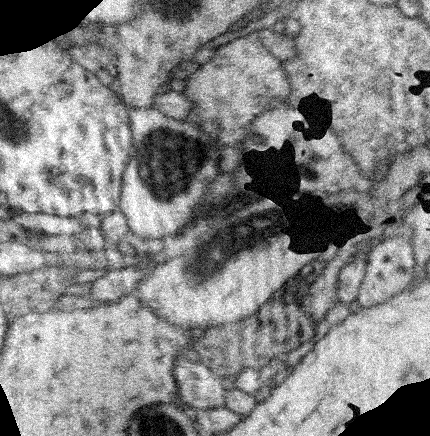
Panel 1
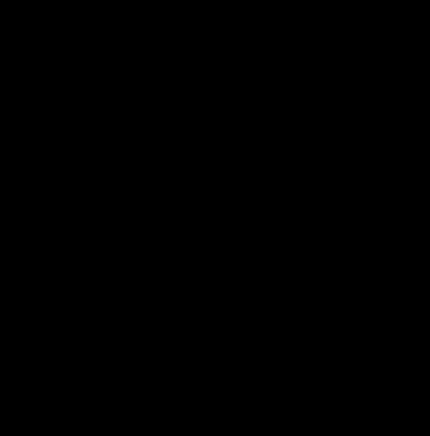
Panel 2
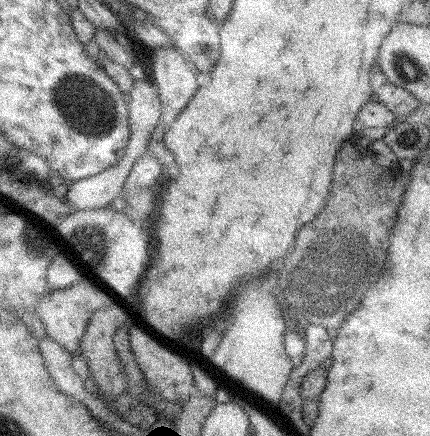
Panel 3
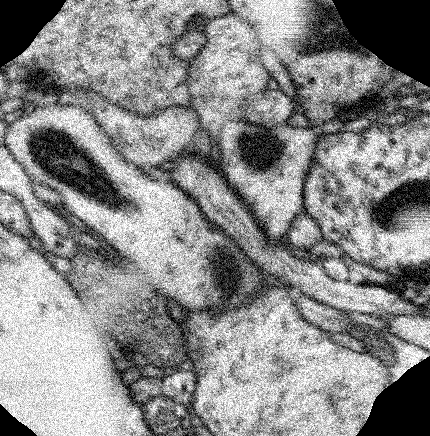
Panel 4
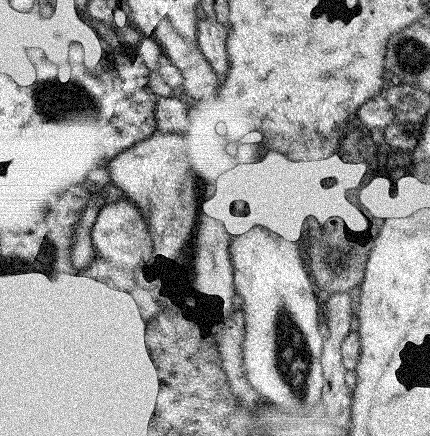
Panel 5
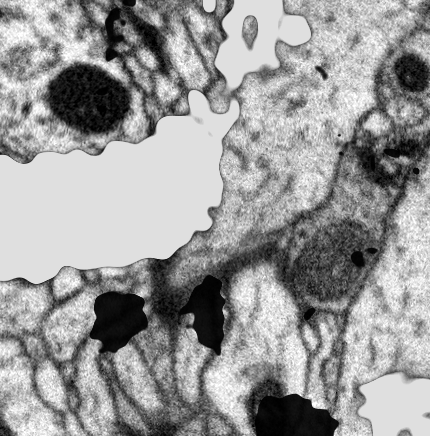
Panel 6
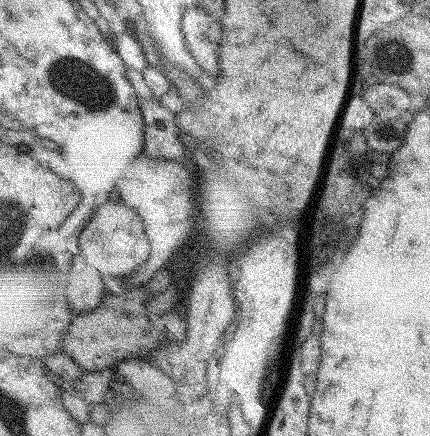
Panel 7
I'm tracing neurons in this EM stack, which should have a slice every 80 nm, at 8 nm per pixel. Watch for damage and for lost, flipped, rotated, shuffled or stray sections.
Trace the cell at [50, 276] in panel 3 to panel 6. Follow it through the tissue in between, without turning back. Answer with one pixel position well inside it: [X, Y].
[66, 279]

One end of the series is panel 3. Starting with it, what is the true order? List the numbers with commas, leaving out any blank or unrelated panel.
3, 6, 7, 5, 4, 1

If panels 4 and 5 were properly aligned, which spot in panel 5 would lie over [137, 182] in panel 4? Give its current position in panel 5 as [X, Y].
[254, 302]

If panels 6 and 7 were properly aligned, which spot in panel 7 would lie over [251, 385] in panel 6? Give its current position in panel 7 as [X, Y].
[258, 383]

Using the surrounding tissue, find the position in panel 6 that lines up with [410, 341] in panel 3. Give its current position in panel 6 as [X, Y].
[409, 325]

